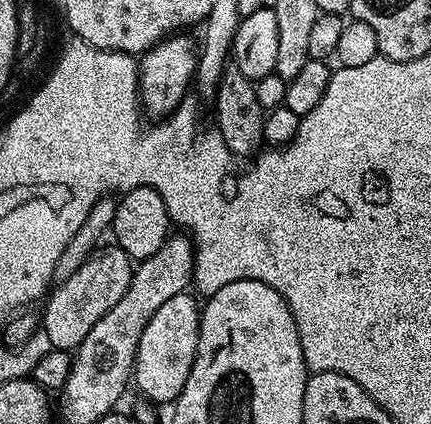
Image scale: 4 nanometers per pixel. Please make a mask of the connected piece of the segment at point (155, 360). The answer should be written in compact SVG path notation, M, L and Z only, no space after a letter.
M190 292L173 295L149 319L149 327L141 331L141 343L135 356L133 374L134 388L139 388L138 396L154 403L156 406L170 406L181 395L185 387L185 379L189 379L189 371L193 371L193 363L197 355L197 339L199 338L200 302L191 298Z

